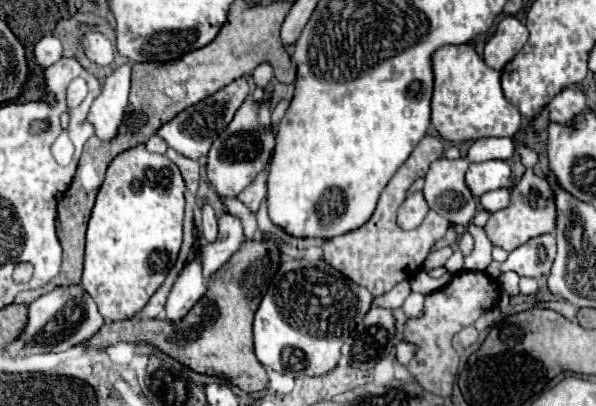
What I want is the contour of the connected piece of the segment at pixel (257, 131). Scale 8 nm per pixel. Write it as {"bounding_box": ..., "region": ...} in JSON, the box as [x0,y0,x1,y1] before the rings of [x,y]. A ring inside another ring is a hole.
{"bounding_box":[206,97,276,197],"region":[[[248,97],[236,111],[230,125],[212,143],[208,151],[206,171],[208,181],[212,183],[214,191],[220,197],[238,197],[268,167],[276,139],[274,127],[270,123],[270,113],[272,113],[270,101],[256,103],[252,97]]]}

